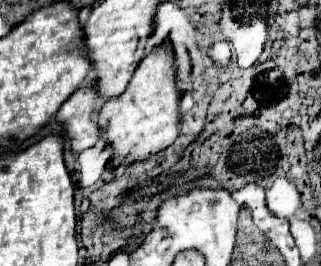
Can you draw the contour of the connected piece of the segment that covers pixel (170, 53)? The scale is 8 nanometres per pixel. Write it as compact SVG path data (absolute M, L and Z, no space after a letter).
M168 43L156 45L138 65L132 81L126 91L116 99L108 99L100 113L98 125L102 129L102 137L112 145L112 165L122 165L122 161L132 163L148 157L150 153L158 153L172 145L178 139L180 131L180 101L182 91L176 79L178 57L176 51Z

